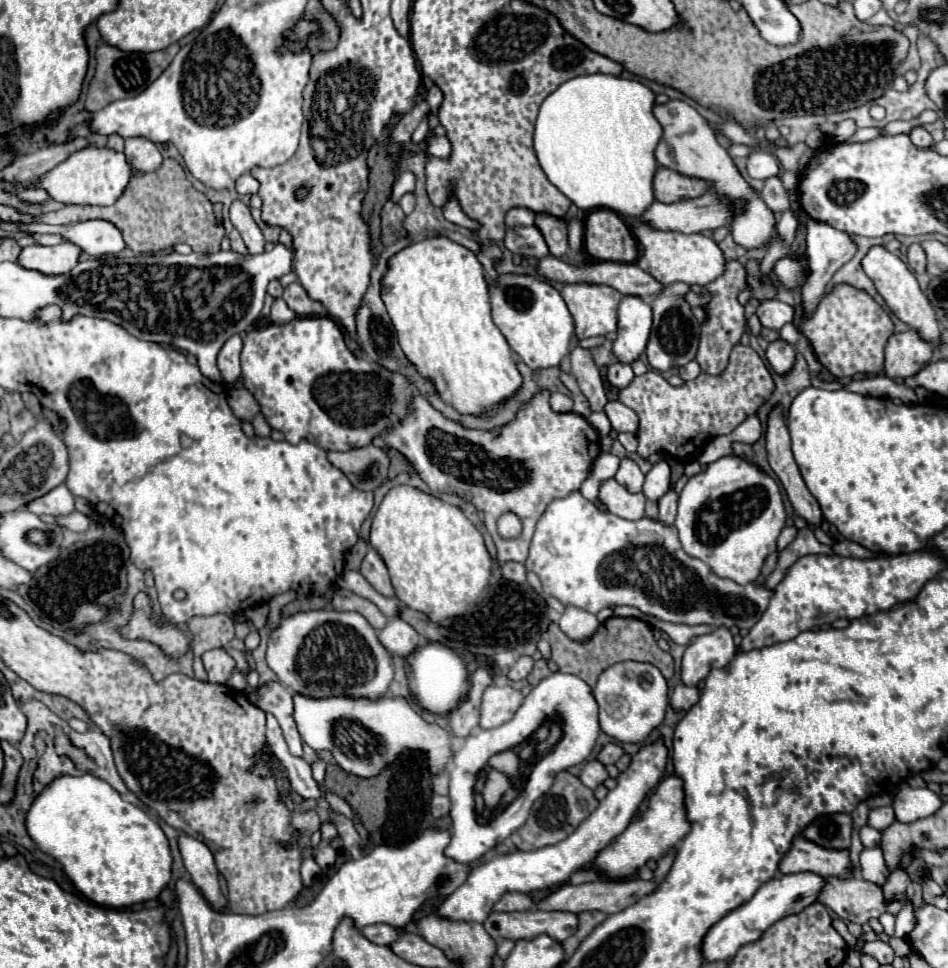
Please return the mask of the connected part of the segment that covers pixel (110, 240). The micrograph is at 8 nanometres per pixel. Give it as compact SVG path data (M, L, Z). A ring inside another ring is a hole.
M86 220L68 226L53 226L43 223L16 223L21 232L40 234L62 234L66 240L82 248L82 252L102 258L108 254L118 254L126 248L120 230L106 220Z

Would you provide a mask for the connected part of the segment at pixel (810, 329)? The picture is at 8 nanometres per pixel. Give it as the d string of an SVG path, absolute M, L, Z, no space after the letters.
M836 286L824 296L810 318L800 320L802 334L810 340L818 362L838 378L852 378L858 372L880 374L884 368L884 346L894 334L890 316L864 292L852 286Z

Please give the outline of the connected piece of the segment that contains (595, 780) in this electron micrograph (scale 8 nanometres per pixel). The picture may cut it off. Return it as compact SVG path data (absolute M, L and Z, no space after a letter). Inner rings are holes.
M590 760L590 762L584 764L578 778L584 786L588 786L590 790L596 790L596 786L600 786L608 778L608 772L606 772L606 766L600 760Z

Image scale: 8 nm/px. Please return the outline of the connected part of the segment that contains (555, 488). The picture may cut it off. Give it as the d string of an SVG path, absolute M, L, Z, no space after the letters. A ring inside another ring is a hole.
M548 392L534 396L530 404L520 408L512 424L500 430L482 432L466 430L444 418L422 394L418 394L412 396L404 420L382 434L388 446L396 448L412 462L432 492L456 494L484 512L484 524L498 548L500 564L508 560L526 562L532 532L546 506L578 490L600 452L598 432L588 420L574 412L552 412L548 398ZM504 512L514 512L524 524L524 532L516 540L506 540L496 532L496 520Z

